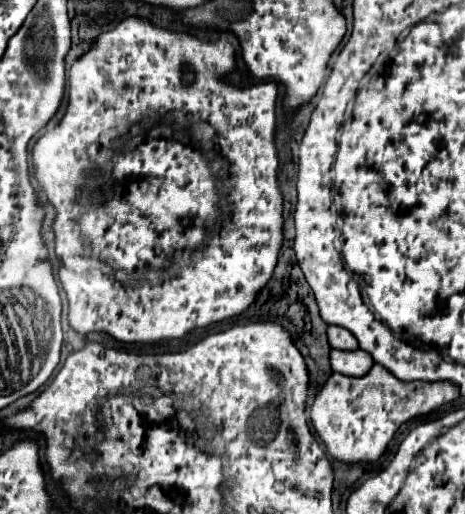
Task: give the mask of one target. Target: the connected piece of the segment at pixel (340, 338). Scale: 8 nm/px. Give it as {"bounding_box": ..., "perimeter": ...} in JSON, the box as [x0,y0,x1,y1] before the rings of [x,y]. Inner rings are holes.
{"bounding_box":[327,326,359,350],"perimeter":[[[329,326],[327,336],[329,336],[331,348],[337,348],[337,350],[357,350],[359,348],[353,334],[349,330],[339,328],[339,326]]]}

